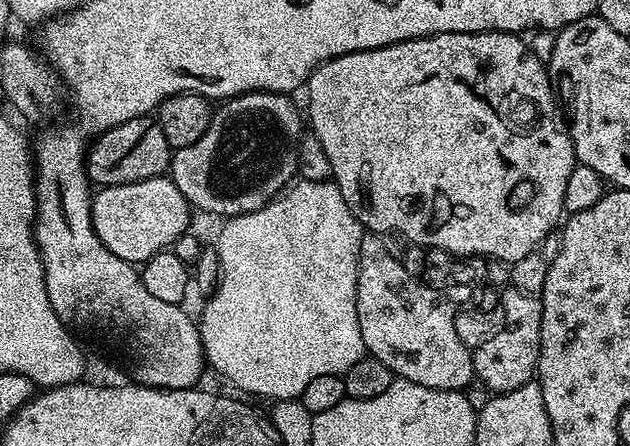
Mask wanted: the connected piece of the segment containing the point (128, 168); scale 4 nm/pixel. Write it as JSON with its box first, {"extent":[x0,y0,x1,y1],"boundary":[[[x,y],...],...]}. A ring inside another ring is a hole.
{"extent":[85,116,171,188],"boundary":[[[146,116],[127,120],[92,139],[85,156],[85,175],[97,188],[135,184],[139,180],[162,177],[168,171],[170,161],[171,147],[167,144],[167,136],[163,136],[163,128]]]}

